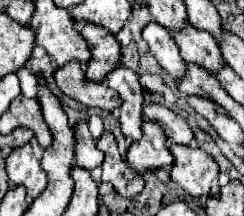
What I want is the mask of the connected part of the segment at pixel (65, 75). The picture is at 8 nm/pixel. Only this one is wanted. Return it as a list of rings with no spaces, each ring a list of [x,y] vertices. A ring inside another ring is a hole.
[[[71,60],[65,66],[57,68],[53,76],[55,76],[55,84],[65,96],[85,106],[103,108],[103,110],[113,112],[121,104],[121,98],[119,94],[115,94],[115,90],[103,86],[101,82],[87,80],[85,70],[77,60]]]

